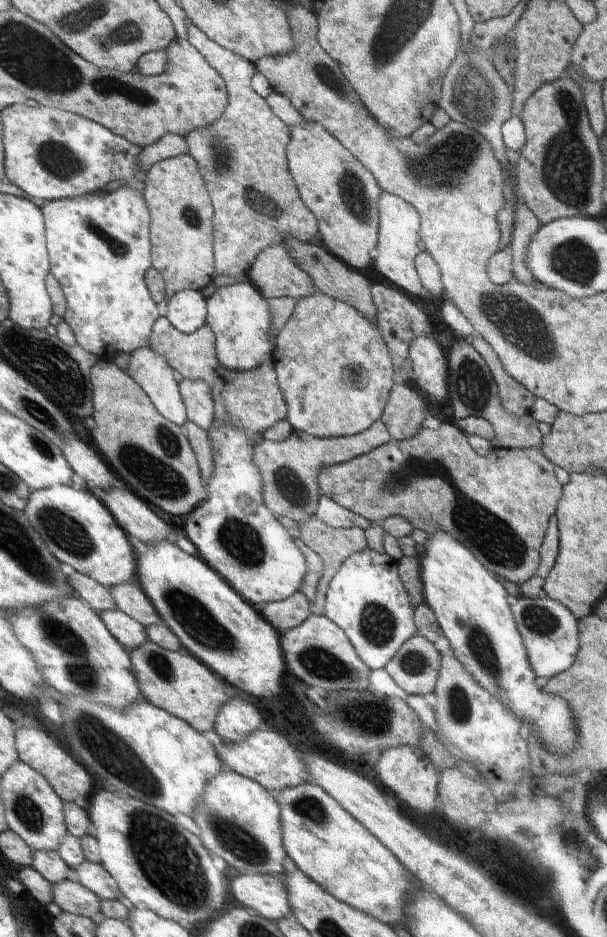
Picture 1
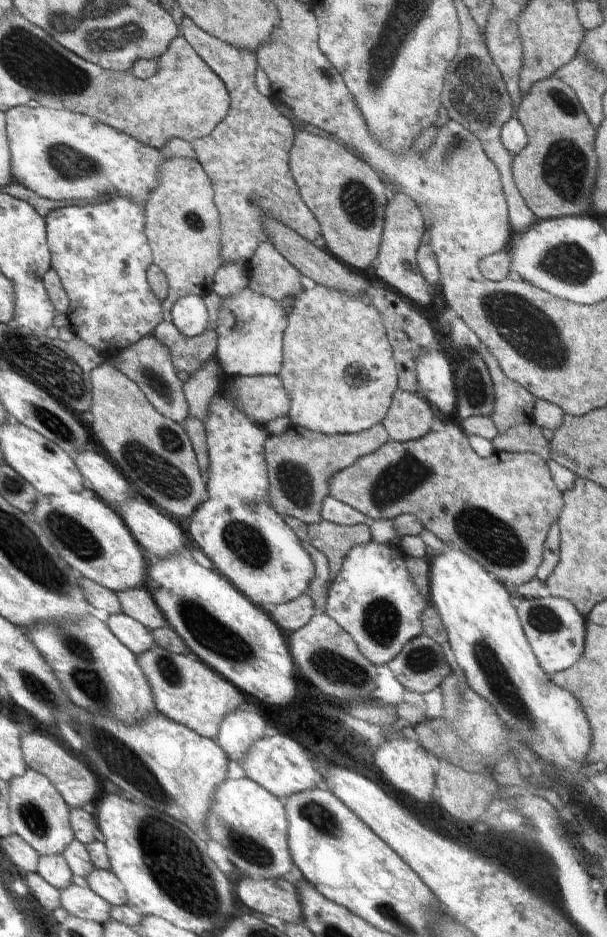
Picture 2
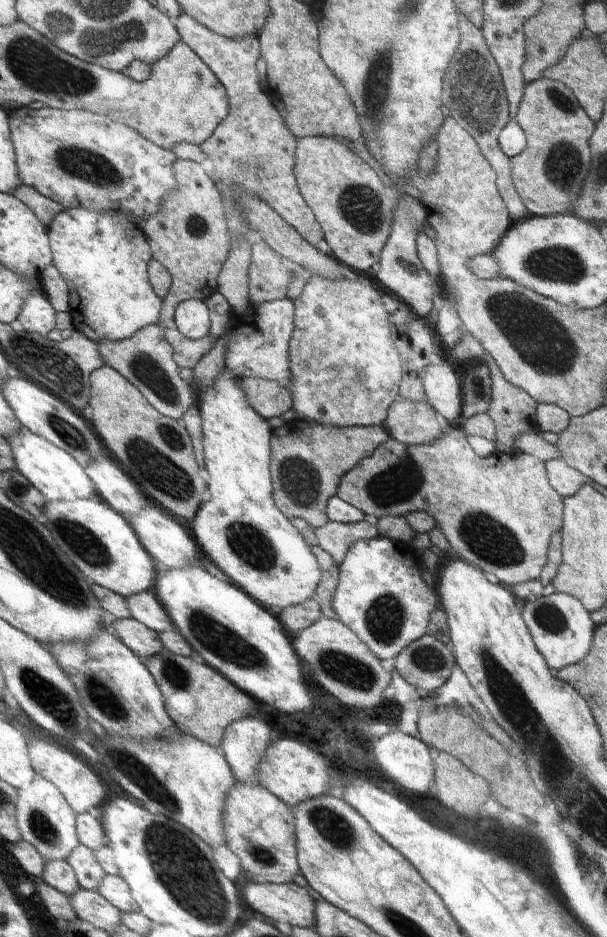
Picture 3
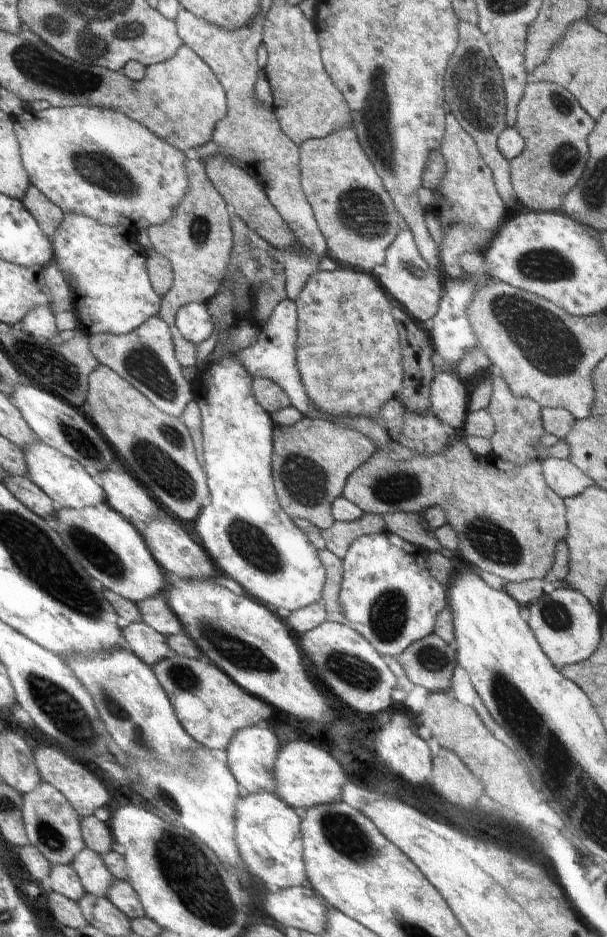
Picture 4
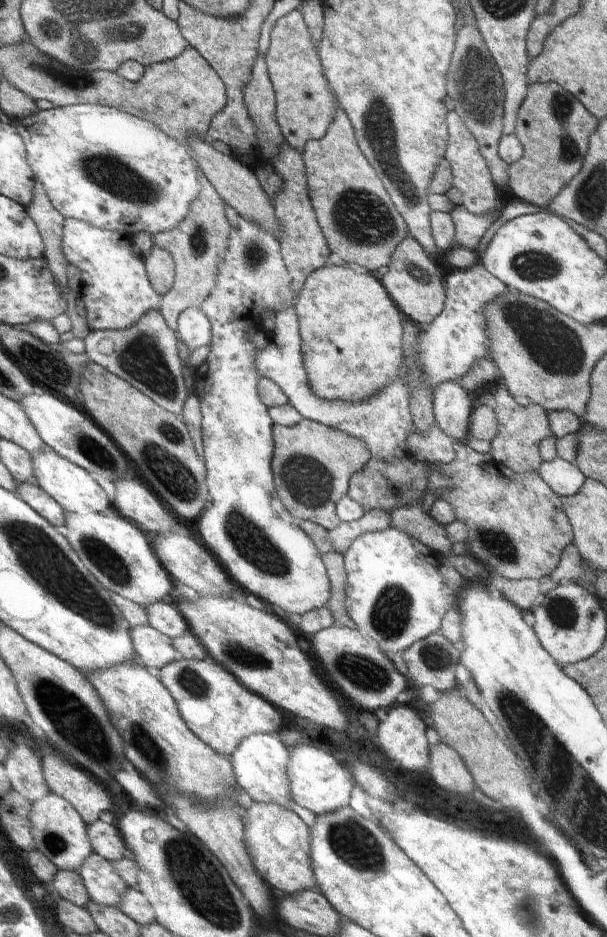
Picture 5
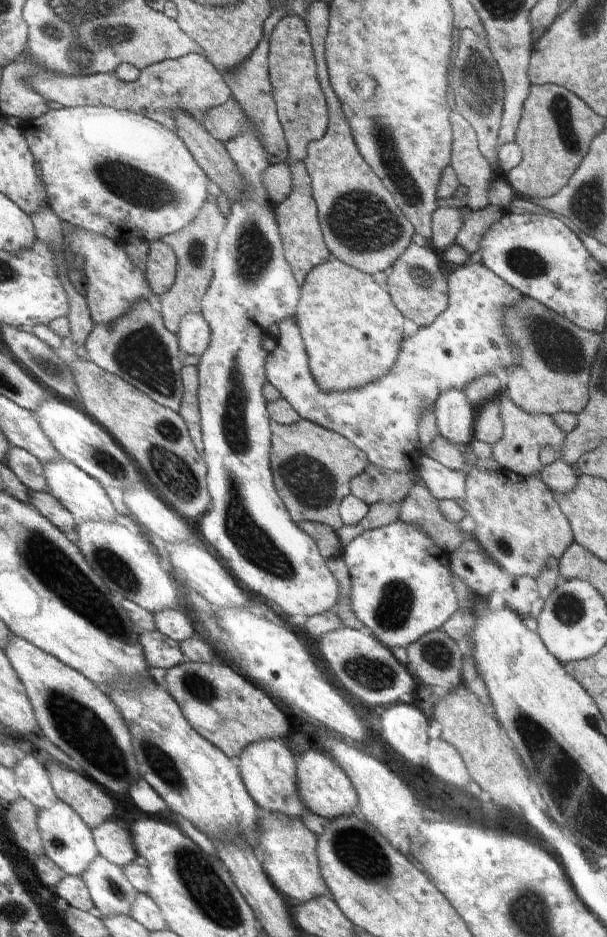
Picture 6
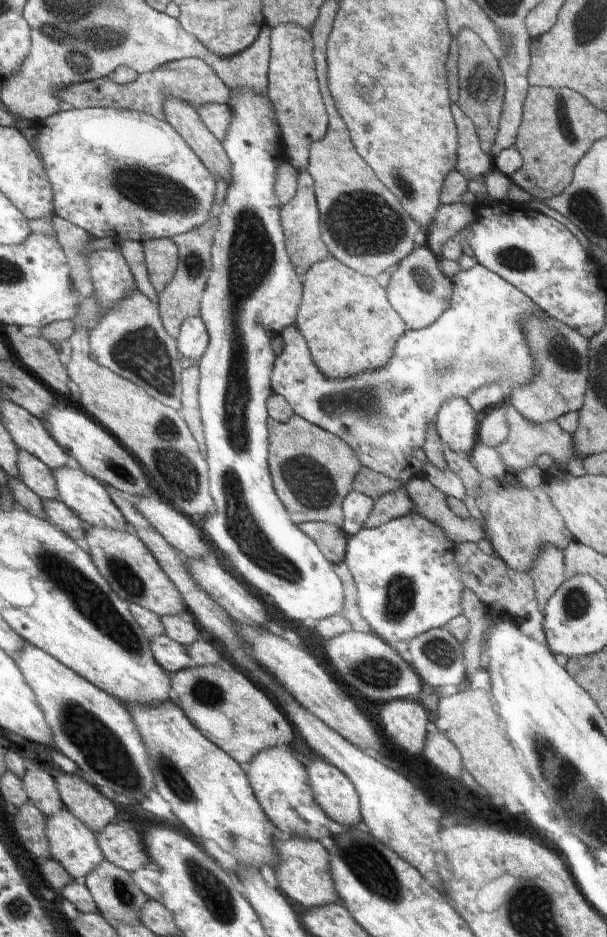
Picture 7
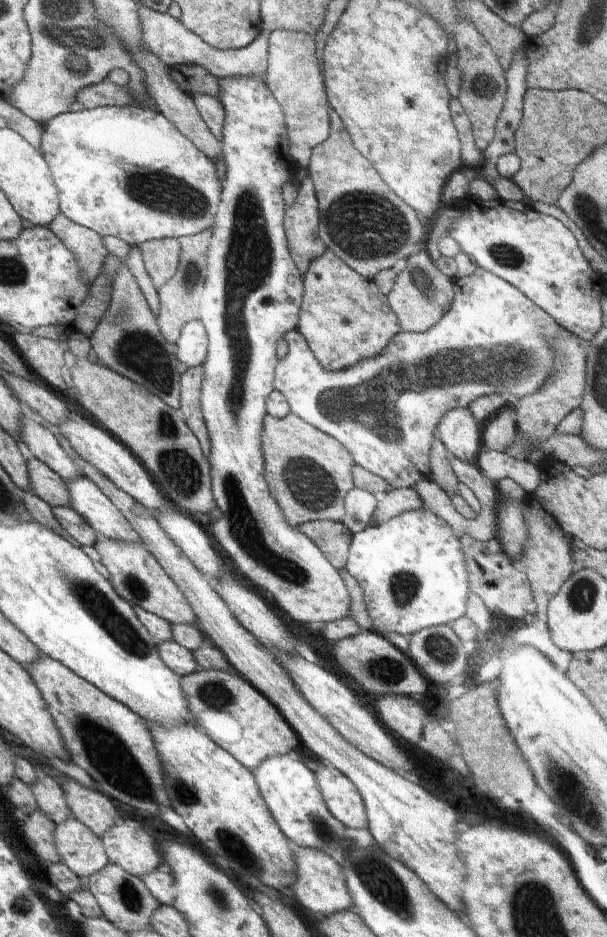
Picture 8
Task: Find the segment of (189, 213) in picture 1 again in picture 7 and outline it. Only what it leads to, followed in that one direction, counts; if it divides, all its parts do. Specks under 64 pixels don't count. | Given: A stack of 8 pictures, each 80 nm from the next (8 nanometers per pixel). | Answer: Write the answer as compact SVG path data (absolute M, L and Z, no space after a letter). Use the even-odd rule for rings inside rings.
M216 212L212 213L209 219L198 228L171 238L178 247L177 269L168 286L157 294L159 296L157 307L163 327L172 338L177 339L180 336L180 327L185 318L200 316L199 302L211 271L211 246L218 229L216 225L219 223Z

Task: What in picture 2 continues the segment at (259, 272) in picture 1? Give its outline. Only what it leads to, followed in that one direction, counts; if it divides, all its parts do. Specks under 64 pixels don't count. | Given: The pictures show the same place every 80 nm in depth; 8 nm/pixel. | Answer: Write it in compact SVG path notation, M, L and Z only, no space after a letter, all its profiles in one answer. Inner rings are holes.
M267 239L260 241L247 264L247 272L248 287L260 296L282 301L298 296L305 289L300 281L302 273Z

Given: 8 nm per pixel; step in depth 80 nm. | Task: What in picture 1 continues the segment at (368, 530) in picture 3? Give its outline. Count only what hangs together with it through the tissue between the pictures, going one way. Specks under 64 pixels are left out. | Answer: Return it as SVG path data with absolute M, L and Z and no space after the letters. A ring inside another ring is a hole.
M312 516L306 523L300 523L299 526L299 539L304 542L305 546L308 546L312 552L316 552L320 558L322 558L322 574L320 574L320 583L316 588L316 595L314 602L310 603L310 614L316 616L325 615L325 595L328 590L328 584L332 581L332 578L336 576L336 572L340 569L340 566L344 563L344 560L350 556L350 554L356 554L356 552L362 552L362 550L368 549L368 544L365 536L365 531L360 528L348 528L348 529L334 529L324 524L315 516Z

